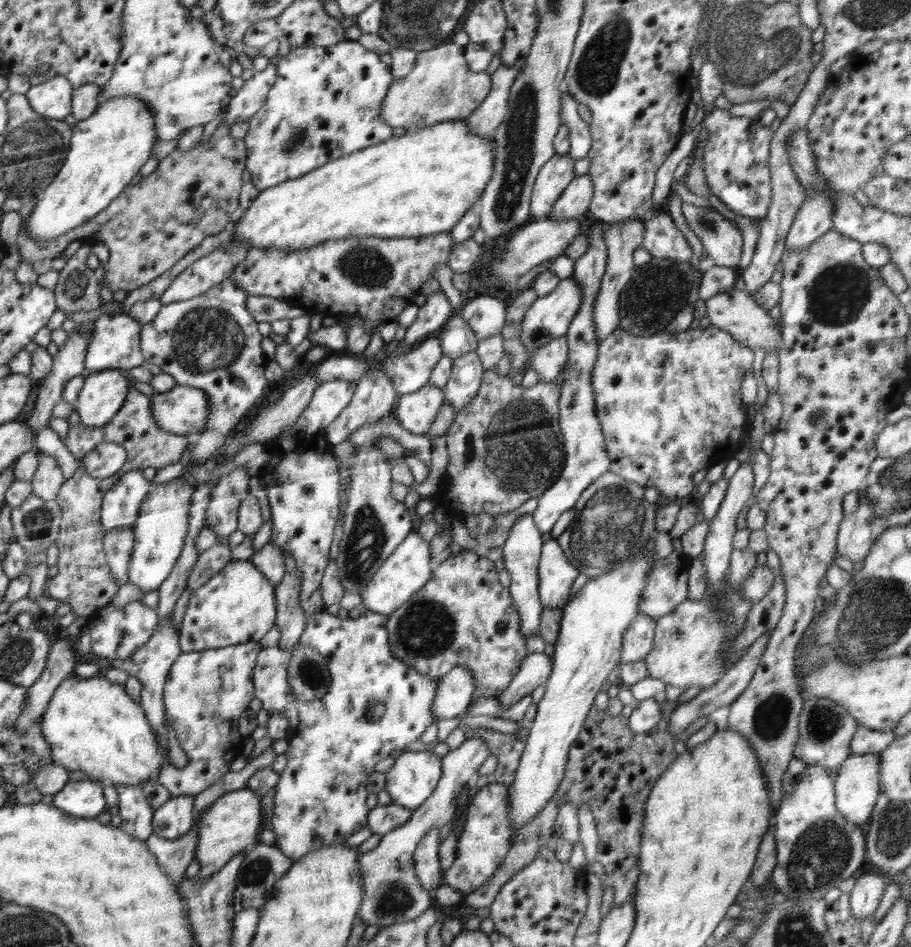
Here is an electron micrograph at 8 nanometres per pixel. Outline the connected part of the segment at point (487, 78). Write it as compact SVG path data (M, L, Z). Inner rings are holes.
M453 41L418 53L416 64L406 76L394 79L382 99L380 119L392 129L402 127L414 132L438 123L466 119L490 92L491 76L485 70L470 70L465 60L465 47Z

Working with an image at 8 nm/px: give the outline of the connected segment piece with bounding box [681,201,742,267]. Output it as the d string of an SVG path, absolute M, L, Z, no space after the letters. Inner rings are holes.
M682 201L682 214L690 230L702 242L703 250L720 267L740 262L742 232L717 210L708 210Z

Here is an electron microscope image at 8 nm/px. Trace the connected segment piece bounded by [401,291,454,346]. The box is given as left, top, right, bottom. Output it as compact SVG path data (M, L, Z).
M435 291L427 296L424 305L419 307L417 318L406 329L401 344L414 346L420 340L435 336L453 315L454 309L450 305L444 291Z

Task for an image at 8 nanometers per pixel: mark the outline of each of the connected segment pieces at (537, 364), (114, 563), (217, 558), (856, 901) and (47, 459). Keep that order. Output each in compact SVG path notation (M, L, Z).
M551 338L545 345L540 345L531 358L531 368L538 373L540 383L556 380L564 364L569 360L567 338Z
M131 527L118 528L104 535L107 564L116 582L125 585L129 582L129 562L134 548L134 534Z
M216 544L201 552L188 577L187 588L196 590L206 584L215 574L218 574L219 570L222 570L224 566L232 561L231 549L228 544Z
M878 872L862 873L849 893L849 906L855 919L866 918L876 910L888 879Z
M39 452L38 469L31 481L33 494L42 500L57 499L64 481L56 460L50 455Z

